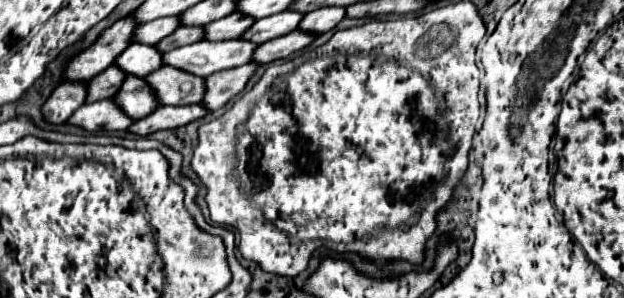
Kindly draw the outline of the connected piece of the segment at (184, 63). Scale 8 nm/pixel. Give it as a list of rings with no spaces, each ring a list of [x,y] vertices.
[[[234,38],[234,40],[200,40],[198,44],[174,48],[166,52],[164,64],[182,68],[196,76],[210,76],[218,70],[236,68],[248,64],[254,56],[254,48],[258,44],[250,44],[248,40]]]

